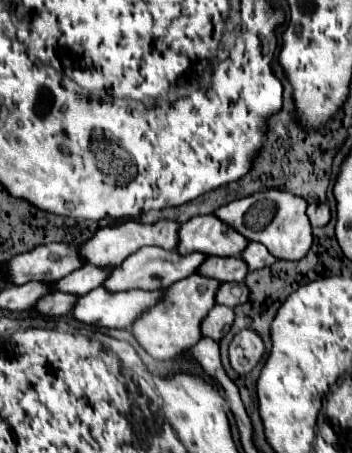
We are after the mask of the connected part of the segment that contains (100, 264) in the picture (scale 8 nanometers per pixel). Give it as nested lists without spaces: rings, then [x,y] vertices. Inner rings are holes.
[[[129,220],[115,228],[101,228],[91,240],[79,246],[79,258],[83,260],[83,264],[91,264],[97,268],[105,268],[105,266],[115,268],[117,264],[121,264],[121,260],[125,260],[125,256],[129,256],[129,252],[135,252],[137,248],[143,248],[143,246],[159,246],[165,250],[173,250],[177,246],[177,228],[179,224],[173,220],[159,220],[151,226]]]

